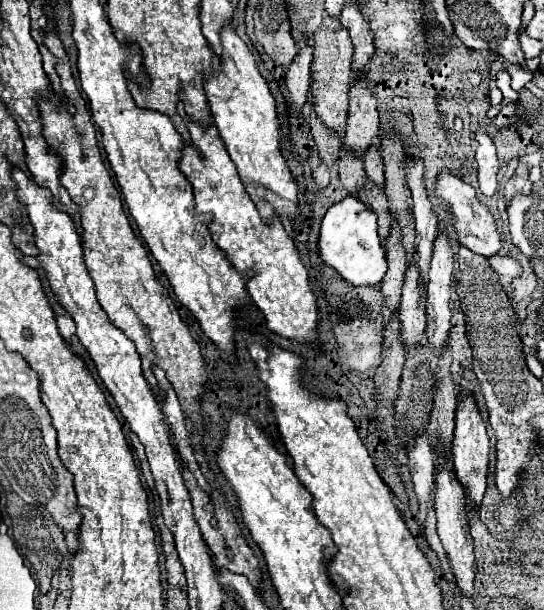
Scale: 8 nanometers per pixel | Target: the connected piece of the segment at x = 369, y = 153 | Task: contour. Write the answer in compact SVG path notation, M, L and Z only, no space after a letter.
M371 144L365 154L363 154L363 164L365 164L365 172L369 176L369 180L377 186L383 186L383 160L379 154L379 148L375 144Z

